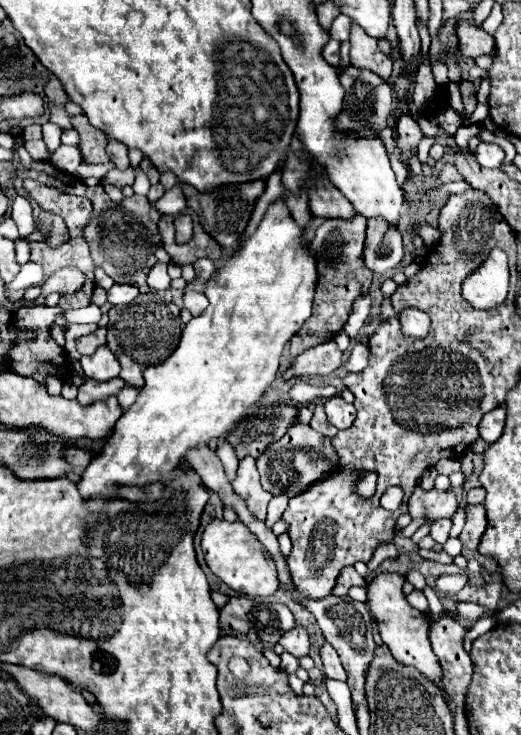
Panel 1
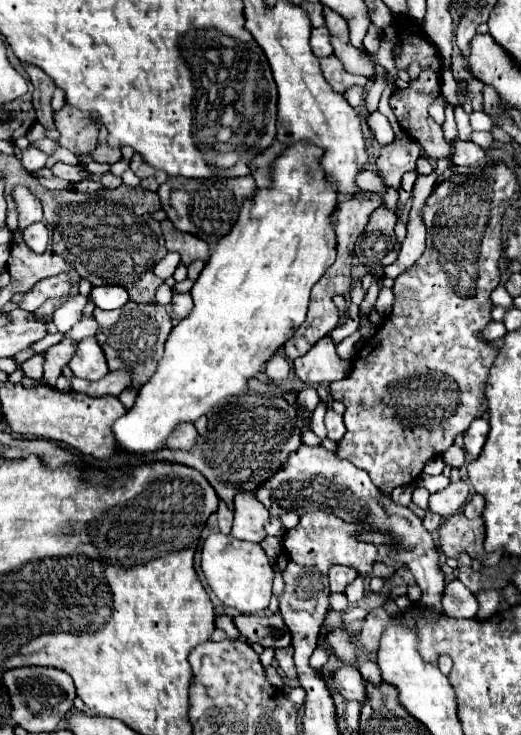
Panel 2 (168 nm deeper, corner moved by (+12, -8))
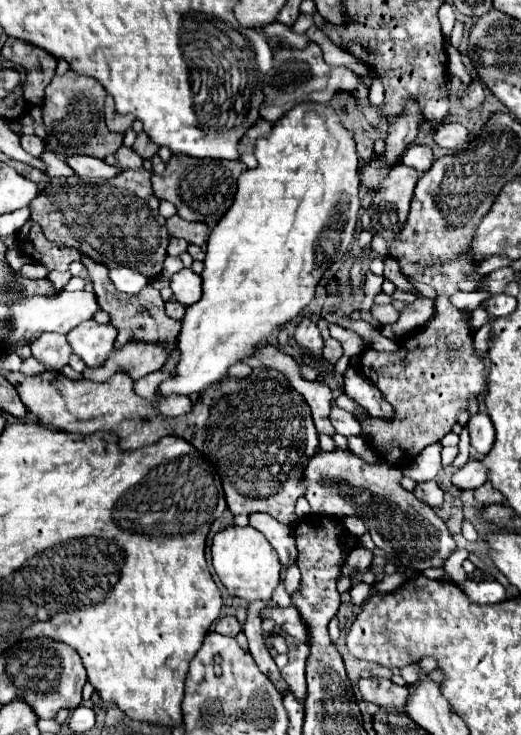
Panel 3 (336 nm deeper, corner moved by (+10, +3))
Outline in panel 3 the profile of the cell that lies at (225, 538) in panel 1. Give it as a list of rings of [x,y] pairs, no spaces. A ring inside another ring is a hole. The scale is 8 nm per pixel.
[[[230,525],[212,539],[212,567],[230,595],[246,601],[268,601],[280,583],[280,561],[268,539],[254,527]]]

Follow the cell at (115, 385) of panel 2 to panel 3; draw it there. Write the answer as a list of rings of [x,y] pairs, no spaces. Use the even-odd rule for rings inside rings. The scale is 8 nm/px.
[[[130,343],[124,349],[114,349],[104,365],[98,369],[86,369],[84,379],[90,381],[108,381],[116,373],[126,373],[130,379],[138,381],[140,377],[158,371],[166,363],[166,353],[158,345]]]

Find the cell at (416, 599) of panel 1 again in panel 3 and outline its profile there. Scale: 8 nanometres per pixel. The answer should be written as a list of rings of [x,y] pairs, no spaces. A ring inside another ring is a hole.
[[[318,449],[318,453],[310,457],[302,477],[302,481],[306,481],[304,497],[308,499],[312,513],[330,517],[356,515],[368,527],[374,545],[388,551],[406,567],[418,571],[442,567],[446,557],[456,549],[456,543],[448,533],[446,523],[426,503],[416,499],[414,493],[406,491],[400,485],[400,479],[402,471],[398,467],[386,463],[372,465],[342,449]]]

